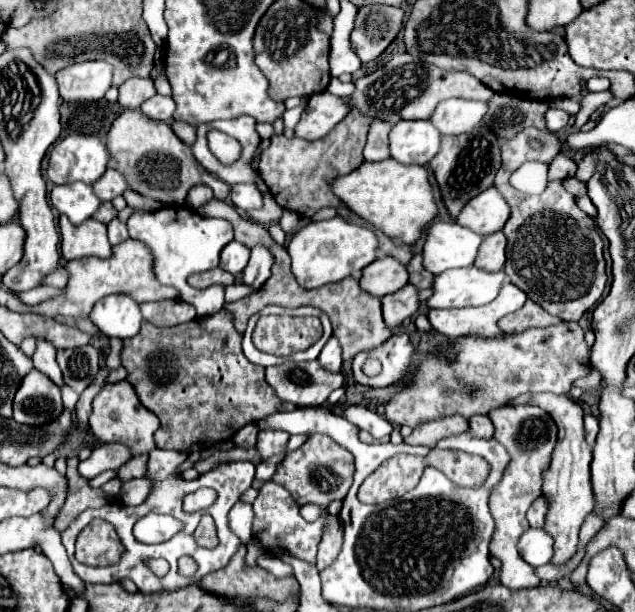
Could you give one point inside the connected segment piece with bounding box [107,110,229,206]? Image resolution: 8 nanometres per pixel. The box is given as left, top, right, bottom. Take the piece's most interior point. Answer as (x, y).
(156, 163)

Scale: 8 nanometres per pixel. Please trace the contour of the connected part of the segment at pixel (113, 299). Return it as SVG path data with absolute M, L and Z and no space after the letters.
M111 294L101 298L91 314L89 320L109 338L131 338L139 332L143 316L139 314L139 304L123 294Z

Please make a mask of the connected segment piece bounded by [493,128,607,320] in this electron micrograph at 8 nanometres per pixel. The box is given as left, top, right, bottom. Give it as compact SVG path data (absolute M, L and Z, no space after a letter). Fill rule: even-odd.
M535 128L519 132L501 146L501 168L495 176L493 188L497 188L511 206L511 216L503 226L503 234L507 236L505 274L527 294L529 300L537 302L549 314L563 320L579 320L601 300L607 282L603 240L593 218L589 218L575 204L575 198L565 192L559 180L551 180L541 196L525 196L509 186L509 176L521 164L529 160L541 160L549 164L559 154L561 146L563 140L557 138L557 134ZM529 140L539 140L543 146L531 148Z

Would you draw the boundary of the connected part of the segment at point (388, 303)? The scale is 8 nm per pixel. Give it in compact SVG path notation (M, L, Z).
M411 284L403 286L401 290L387 294L381 298L381 310L383 310L383 320L389 328L399 326L405 318L413 316L419 308L419 290L415 290Z

